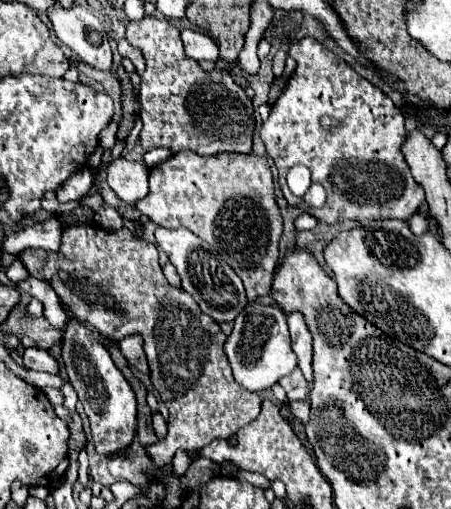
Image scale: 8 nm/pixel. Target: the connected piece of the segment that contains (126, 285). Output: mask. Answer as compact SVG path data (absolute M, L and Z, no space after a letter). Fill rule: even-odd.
M84 223L84 225L64 227L64 239L58 253L52 255L52 259L44 255L48 255L48 251L38 251L38 265L42 265L44 269L34 269L34 249L24 251L24 265L28 273L50 281L60 301L82 323L96 327L100 335L116 341L136 333L142 335L144 339L144 353L148 357L152 385L156 387L160 401L170 411L168 437L160 445L146 447L148 455L154 461L156 481L160 479L160 469L172 461L178 449L184 449L188 453L200 453L200 449L206 447L210 441L218 437L228 439L236 435L238 429L252 423L260 415L262 409L260 395L242 389L234 381L234 375L230 373L230 363L226 361L226 353L222 351L226 335L220 331L220 325L212 317L204 315L198 303L186 291L172 287L166 281L158 265L158 249L154 243L148 243L146 239L132 235L128 227L122 227L118 231L108 231L98 223ZM54 259L58 259L56 265L52 265Z

